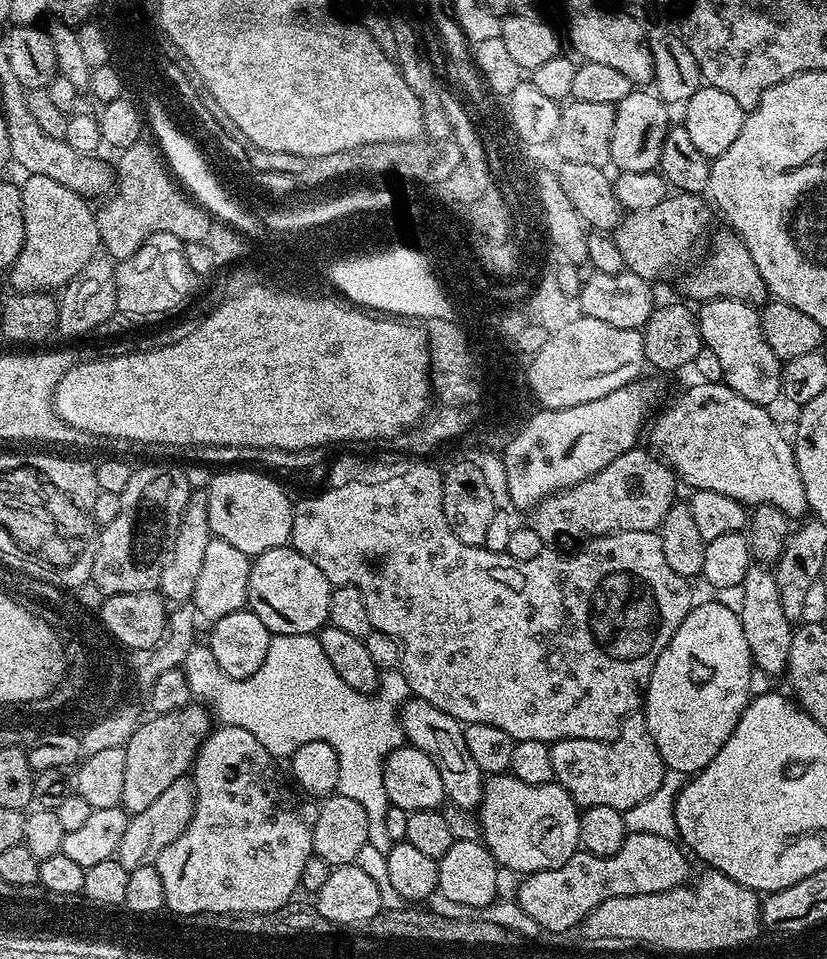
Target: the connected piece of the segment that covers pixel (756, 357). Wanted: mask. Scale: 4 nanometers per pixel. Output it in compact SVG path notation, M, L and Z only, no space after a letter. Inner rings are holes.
M713 297L697 313L703 345L716 353L723 381L747 401L770 406L780 392L781 361L763 336L759 311L738 299Z

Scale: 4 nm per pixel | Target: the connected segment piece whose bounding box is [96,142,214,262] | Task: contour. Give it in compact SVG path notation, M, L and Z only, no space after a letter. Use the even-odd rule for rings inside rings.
M131 144L119 153L120 161L114 164L114 191L96 212L103 251L108 251L105 253L116 262L130 258L134 250L138 250L159 232L174 234L185 242L206 241L207 232L214 221L177 183L173 173L166 167L157 145L152 144Z

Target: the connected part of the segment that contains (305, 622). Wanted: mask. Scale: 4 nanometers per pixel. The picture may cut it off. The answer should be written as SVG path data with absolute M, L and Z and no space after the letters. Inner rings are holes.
M297 548L266 550L251 561L247 607L277 636L310 636L329 623L333 584Z

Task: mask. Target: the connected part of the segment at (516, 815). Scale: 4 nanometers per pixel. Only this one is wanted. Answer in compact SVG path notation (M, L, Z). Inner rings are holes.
M496 774L484 784L484 796L480 800L480 828L484 831L482 843L500 868L509 868L515 874L527 874L550 870L565 864L577 852L582 840L582 816L578 806L562 785L549 782L531 784L522 782L511 774Z

